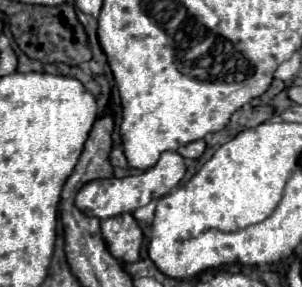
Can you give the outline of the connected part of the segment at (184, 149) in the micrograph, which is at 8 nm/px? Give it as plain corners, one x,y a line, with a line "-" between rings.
196,140
196,142
190,142
186,146
180,146
178,154
184,156
184,158
200,158
204,148
206,148
206,142
204,140

